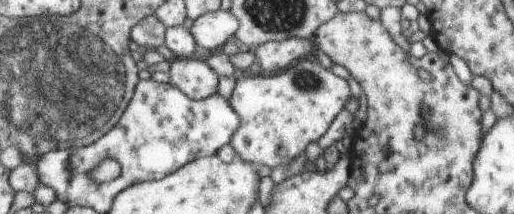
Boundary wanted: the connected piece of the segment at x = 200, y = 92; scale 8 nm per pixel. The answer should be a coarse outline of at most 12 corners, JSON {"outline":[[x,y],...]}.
{"outline":[[203,59],[172,62],[171,84],[195,100],[219,91],[219,73]]}

